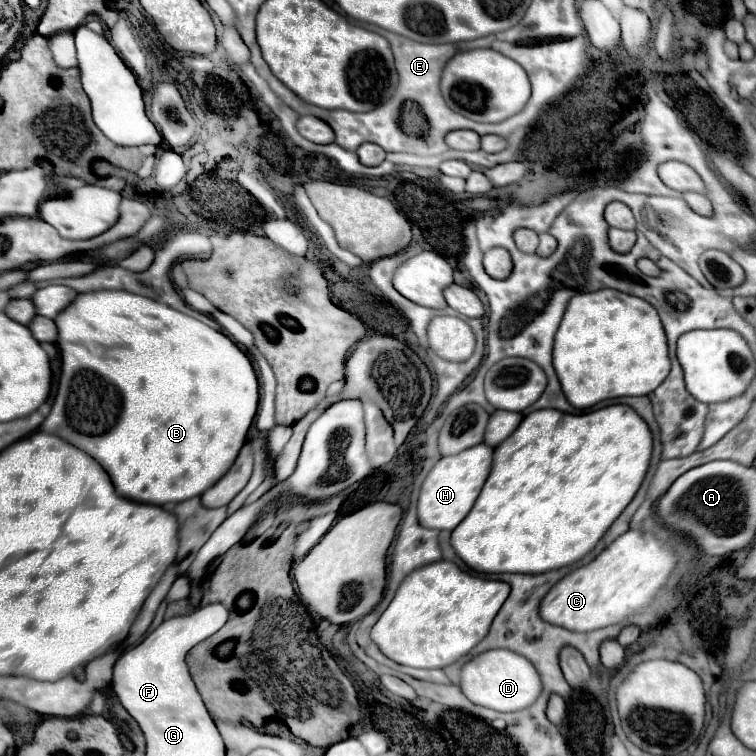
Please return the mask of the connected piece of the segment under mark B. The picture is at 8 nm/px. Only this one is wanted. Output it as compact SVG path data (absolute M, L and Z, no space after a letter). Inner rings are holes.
M92 291L92 293L78 293L74 303L70 303L64 311L58 313L54 319L58 327L58 349L62 357L62 375L58 393L52 405L50 415L40 425L40 431L54 433L74 447L82 449L90 457L94 457L104 471L110 475L116 493L138 501L138 503L150 503L150 505L164 505L164 503L180 503L190 497L200 497L208 487L212 487L234 463L238 451L244 445L246 433L250 429L258 407L258 379L252 369L250 359L220 331L204 325L202 321L184 315L164 303L158 303L154 299L134 295L128 291Z

